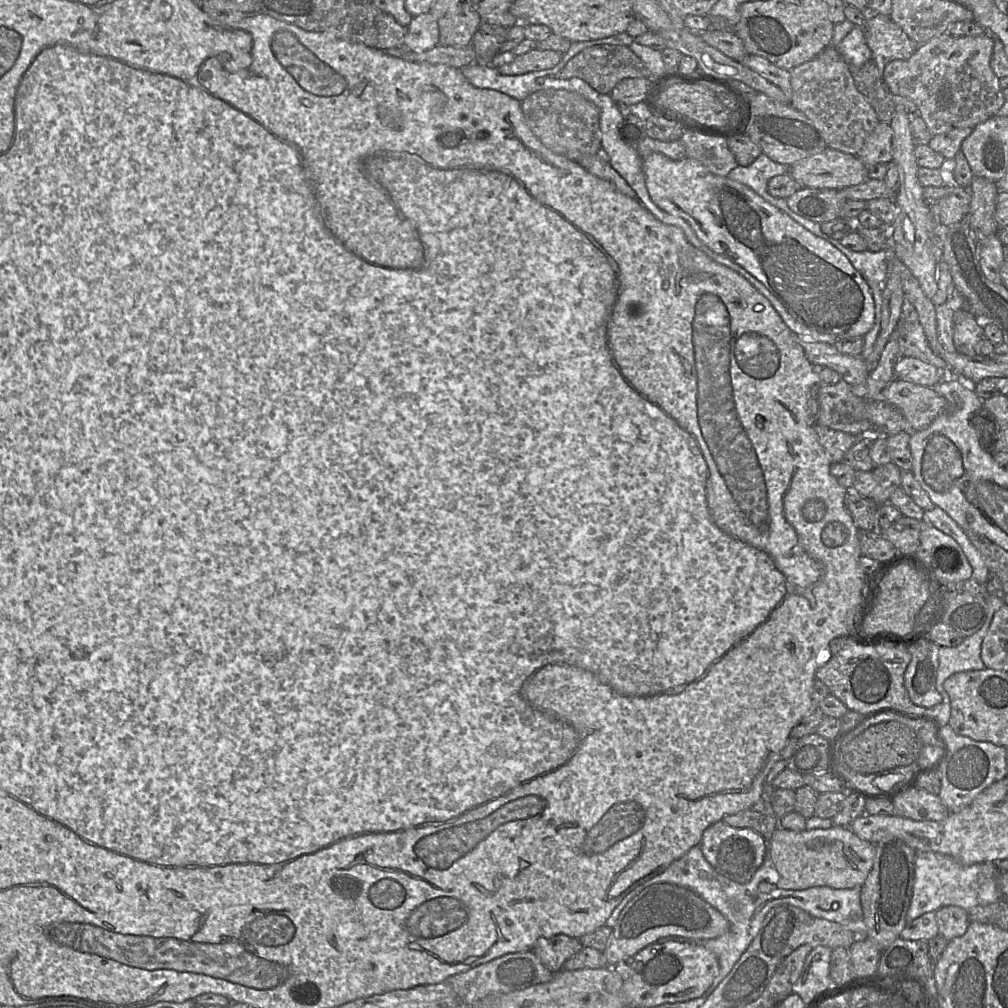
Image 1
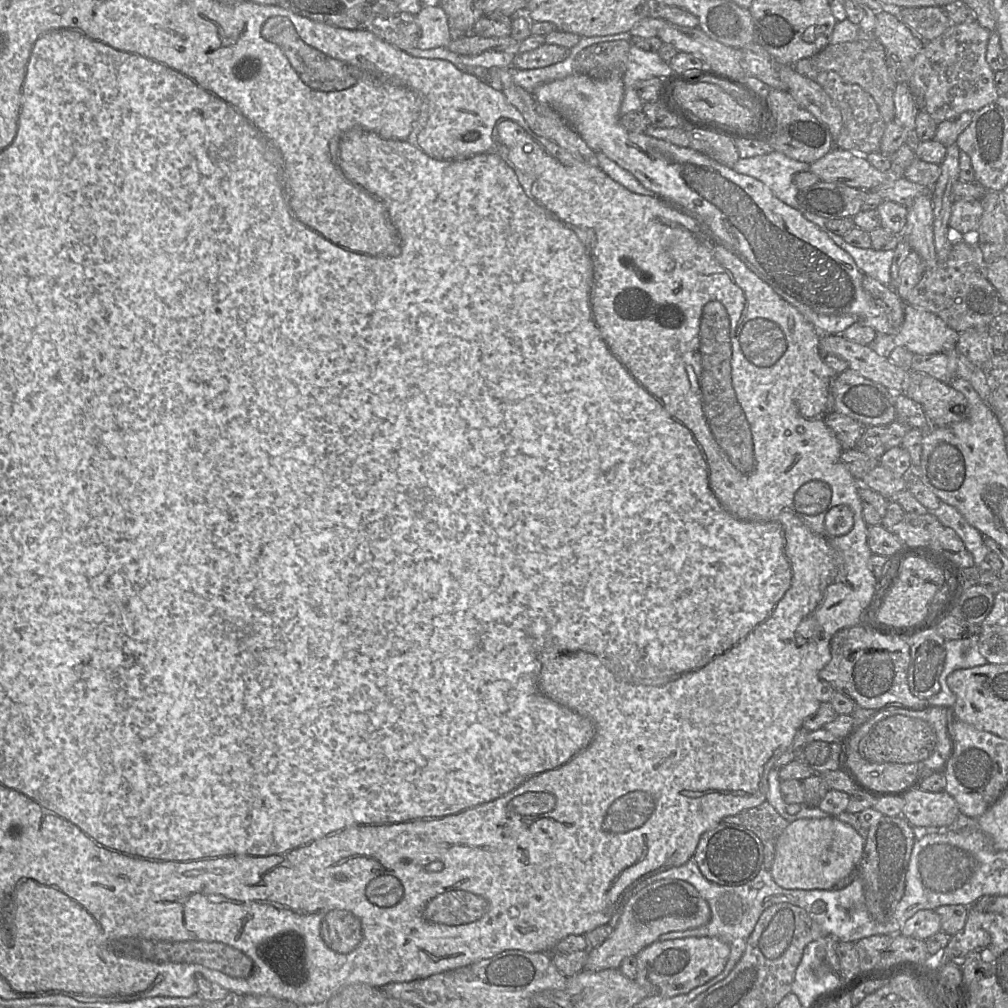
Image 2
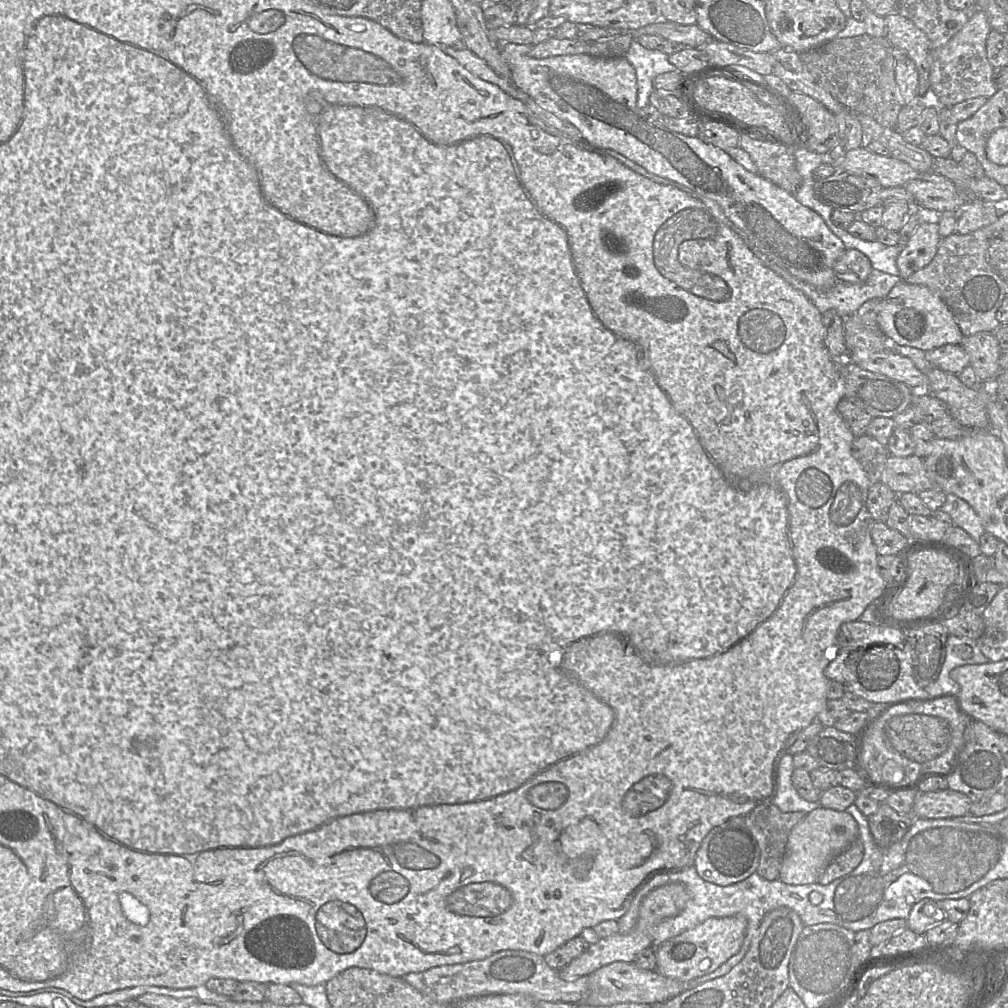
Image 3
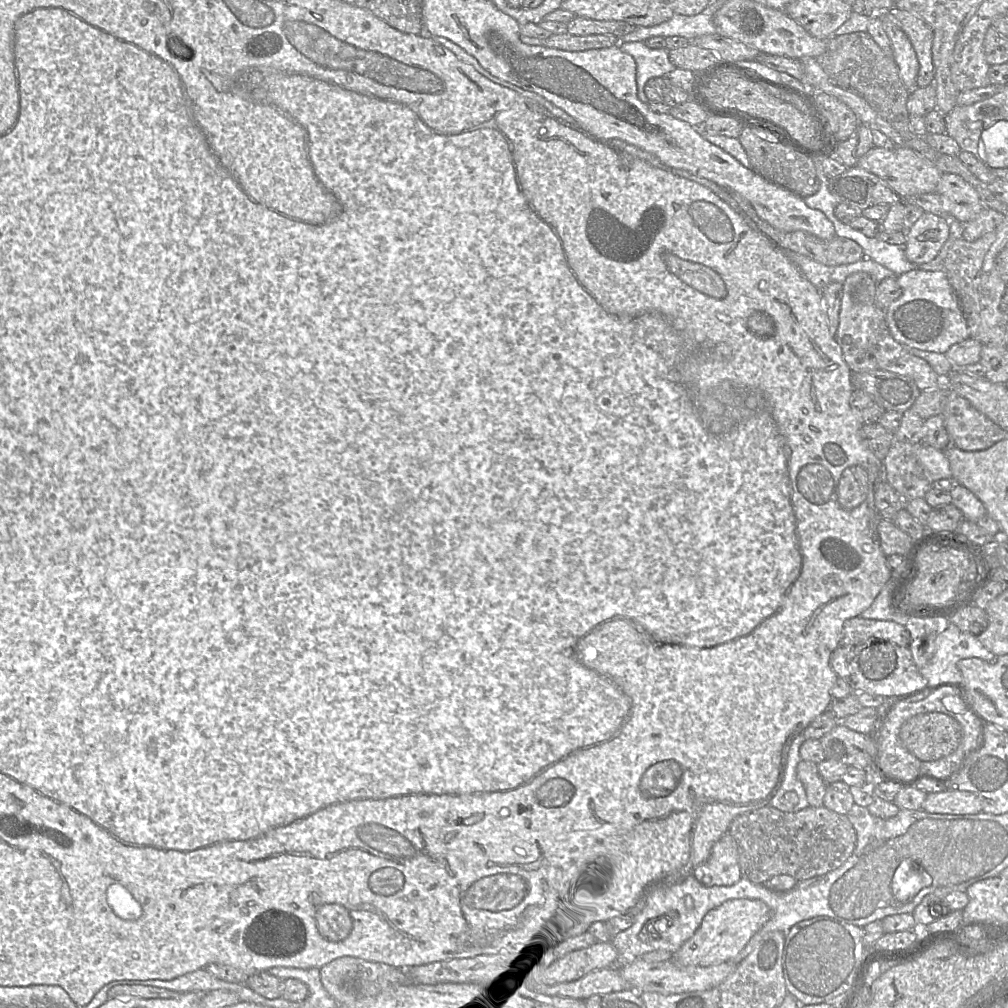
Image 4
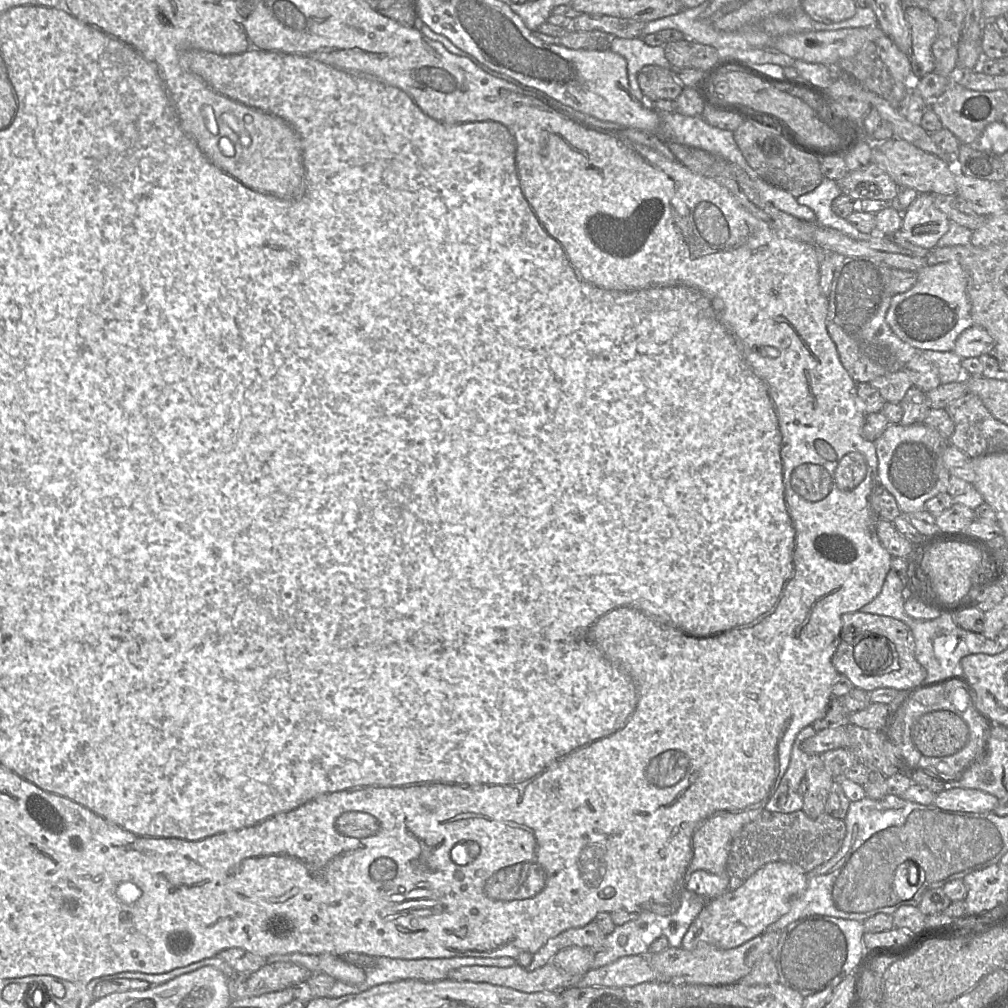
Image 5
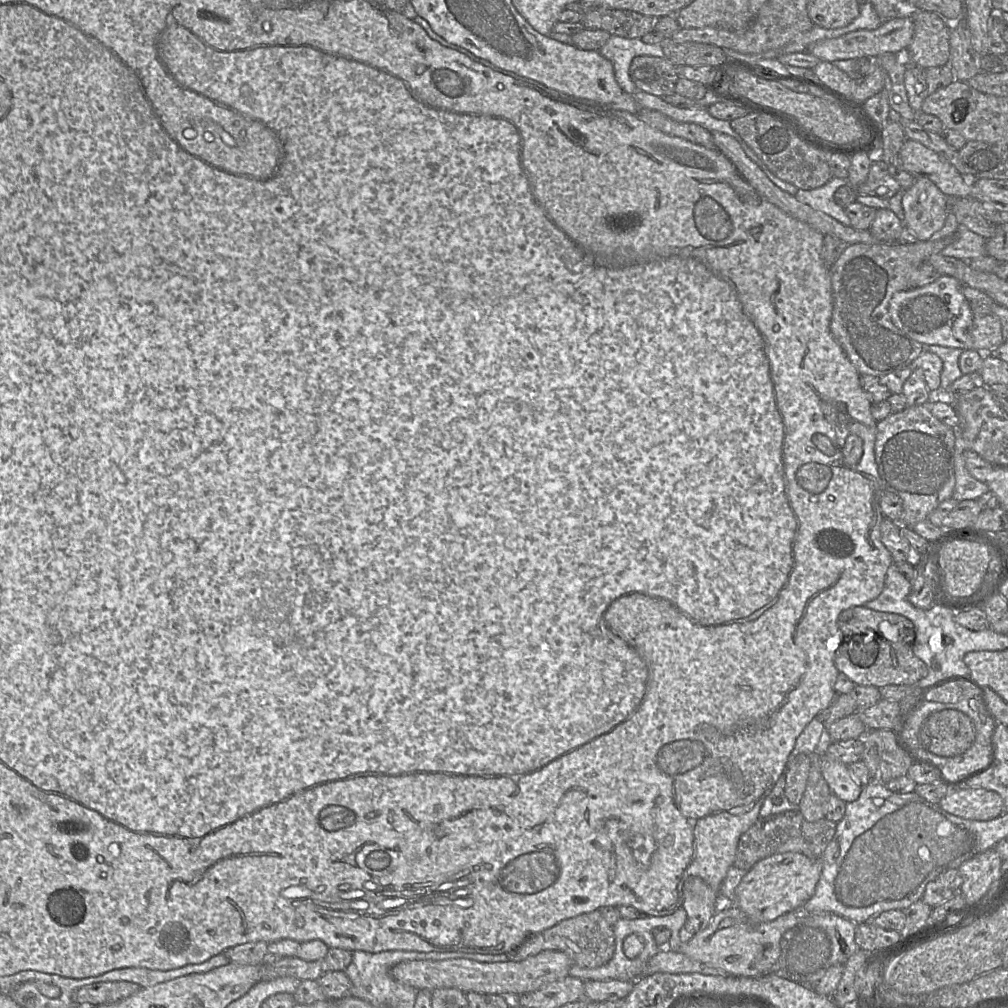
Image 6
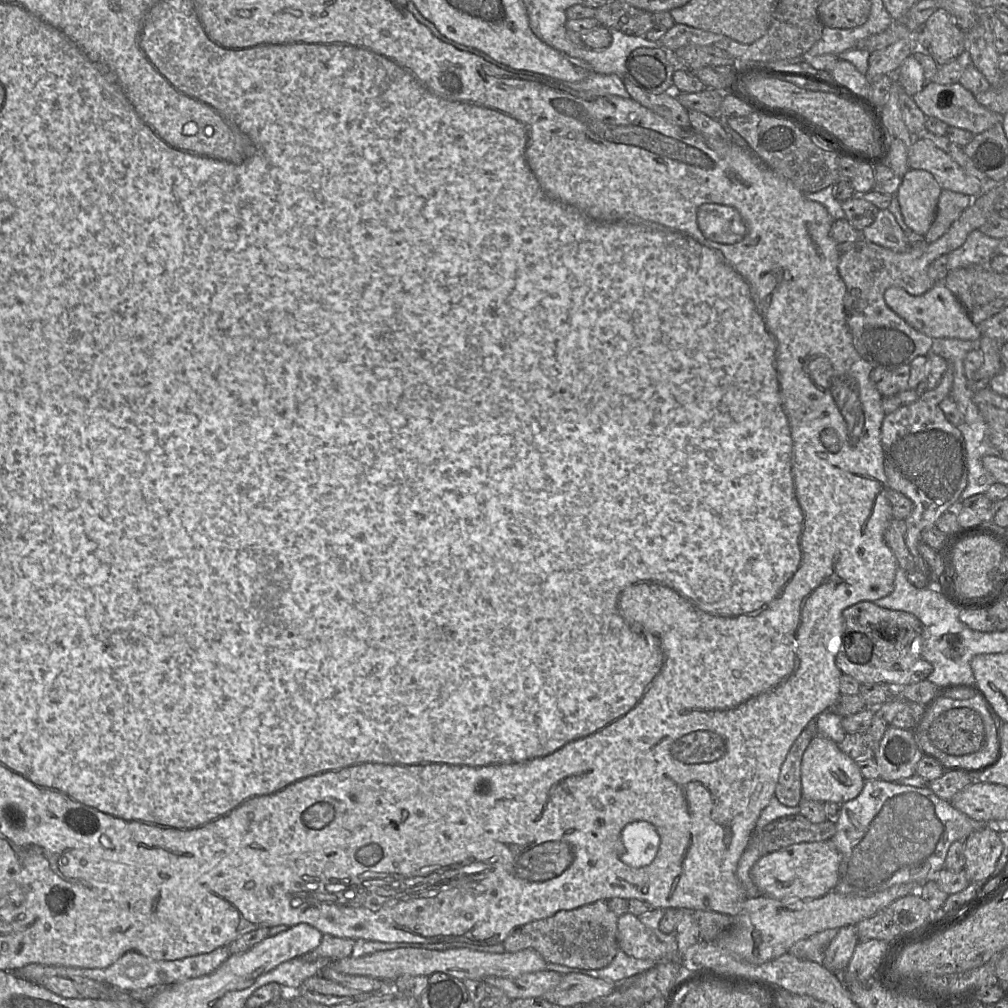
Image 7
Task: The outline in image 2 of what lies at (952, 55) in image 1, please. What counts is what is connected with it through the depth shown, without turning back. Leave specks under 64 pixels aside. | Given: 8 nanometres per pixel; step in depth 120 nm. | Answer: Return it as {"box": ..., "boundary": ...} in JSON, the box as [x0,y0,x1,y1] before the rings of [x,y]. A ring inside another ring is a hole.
{"box":[894,21,1000,123],"boundary":[[[977,21],[952,25],[936,39],[925,42],[912,63],[894,79],[906,83],[915,97],[922,93],[924,111],[937,123],[966,111],[976,112],[1000,96],[994,83],[995,72],[986,60],[990,35]]]}

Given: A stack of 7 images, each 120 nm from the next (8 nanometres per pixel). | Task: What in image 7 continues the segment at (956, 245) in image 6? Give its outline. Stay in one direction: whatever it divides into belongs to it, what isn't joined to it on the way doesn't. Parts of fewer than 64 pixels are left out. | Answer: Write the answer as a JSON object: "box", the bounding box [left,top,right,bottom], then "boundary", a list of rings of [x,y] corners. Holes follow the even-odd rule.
{"box":[947,229,999,271],"boundary":[[[979,229],[972,231],[962,246],[947,255],[949,271],[973,265],[988,266],[997,254],[999,240],[985,235]]]}

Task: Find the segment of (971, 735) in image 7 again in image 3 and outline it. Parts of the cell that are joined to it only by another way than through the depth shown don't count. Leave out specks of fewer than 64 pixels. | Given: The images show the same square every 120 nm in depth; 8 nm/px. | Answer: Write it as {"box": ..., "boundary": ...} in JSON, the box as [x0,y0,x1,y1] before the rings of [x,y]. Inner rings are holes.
{"box":[884,714,951,764],"boundary":[[[924,714],[893,717],[885,724],[884,732],[893,749],[920,764],[945,752],[951,740],[949,725],[944,719]]]}

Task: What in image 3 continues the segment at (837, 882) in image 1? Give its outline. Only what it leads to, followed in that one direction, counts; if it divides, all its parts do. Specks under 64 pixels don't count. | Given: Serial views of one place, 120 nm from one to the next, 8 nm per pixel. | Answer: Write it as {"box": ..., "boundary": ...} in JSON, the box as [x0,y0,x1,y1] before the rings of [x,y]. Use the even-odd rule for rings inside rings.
{"box":[780,806,859,885],"boundary":[[[822,806],[809,812],[790,831],[780,870],[780,880],[790,885],[819,883],[830,863],[842,854],[859,836],[859,827],[846,810]]]}

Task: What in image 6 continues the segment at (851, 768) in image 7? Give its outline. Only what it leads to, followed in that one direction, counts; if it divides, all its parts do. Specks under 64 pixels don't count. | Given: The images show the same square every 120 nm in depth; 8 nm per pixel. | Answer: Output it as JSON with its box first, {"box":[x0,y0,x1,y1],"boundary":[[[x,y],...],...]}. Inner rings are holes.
{"box":[821,754,863,803],"boundary":[[[823,754],[821,755],[821,771],[831,794],[846,803],[858,799],[863,786],[853,777],[846,764]]]}

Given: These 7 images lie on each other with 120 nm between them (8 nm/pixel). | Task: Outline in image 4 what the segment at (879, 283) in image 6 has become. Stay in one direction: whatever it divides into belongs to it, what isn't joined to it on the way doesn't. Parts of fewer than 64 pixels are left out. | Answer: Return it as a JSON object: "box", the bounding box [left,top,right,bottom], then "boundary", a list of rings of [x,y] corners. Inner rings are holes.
{"box":[834,272,908,373],"boundary":[[[865,272],[854,273],[842,283],[839,326],[834,338],[840,345],[844,360],[852,373],[882,370],[908,354],[904,345],[890,334],[885,310],[875,304],[877,286],[878,283]]]}

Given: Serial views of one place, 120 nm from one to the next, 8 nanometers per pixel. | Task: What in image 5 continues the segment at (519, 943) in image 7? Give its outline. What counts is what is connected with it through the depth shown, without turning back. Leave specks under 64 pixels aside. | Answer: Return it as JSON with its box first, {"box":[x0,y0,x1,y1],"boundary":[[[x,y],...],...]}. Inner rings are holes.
{"box":[522,920,606,971],"boundary":[[[594,920],[582,928],[568,929],[549,939],[543,947],[532,955],[530,963],[522,968],[527,971],[541,968],[560,950],[568,947],[588,948],[597,953],[604,948],[606,936]]]}

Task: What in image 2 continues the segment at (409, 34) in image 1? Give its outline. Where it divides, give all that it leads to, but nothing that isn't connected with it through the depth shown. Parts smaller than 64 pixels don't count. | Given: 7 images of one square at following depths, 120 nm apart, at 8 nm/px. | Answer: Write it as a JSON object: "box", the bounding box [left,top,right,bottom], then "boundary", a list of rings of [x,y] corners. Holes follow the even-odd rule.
{"box":[416,5,453,50],"boundary":[[[440,5],[424,6],[416,16],[420,37],[416,48],[428,50],[447,47],[453,40],[448,17]]]}

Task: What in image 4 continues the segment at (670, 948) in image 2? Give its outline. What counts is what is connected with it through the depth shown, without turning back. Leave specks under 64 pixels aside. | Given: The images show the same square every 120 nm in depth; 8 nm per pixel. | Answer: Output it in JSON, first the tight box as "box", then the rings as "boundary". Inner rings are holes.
{"box":[671,898,771,967],"boundary":[[[746,898],[728,900],[705,915],[693,936],[672,954],[671,960],[678,966],[701,967],[715,966],[733,960],[771,917],[771,909],[761,900]]]}

